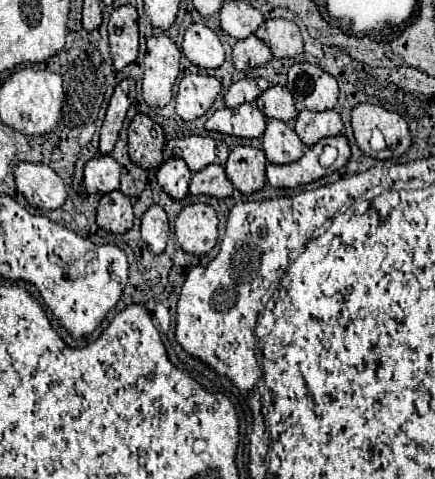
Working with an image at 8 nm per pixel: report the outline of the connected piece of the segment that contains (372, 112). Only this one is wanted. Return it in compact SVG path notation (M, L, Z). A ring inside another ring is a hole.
M360 103L352 109L352 129L356 143L362 153L368 157L376 159L390 159L390 157L400 157L412 143L410 131L406 121L394 113L388 111L380 105L370 105L370 103ZM372 129L380 129L384 139L386 139L386 151L374 151L370 149L370 133Z

